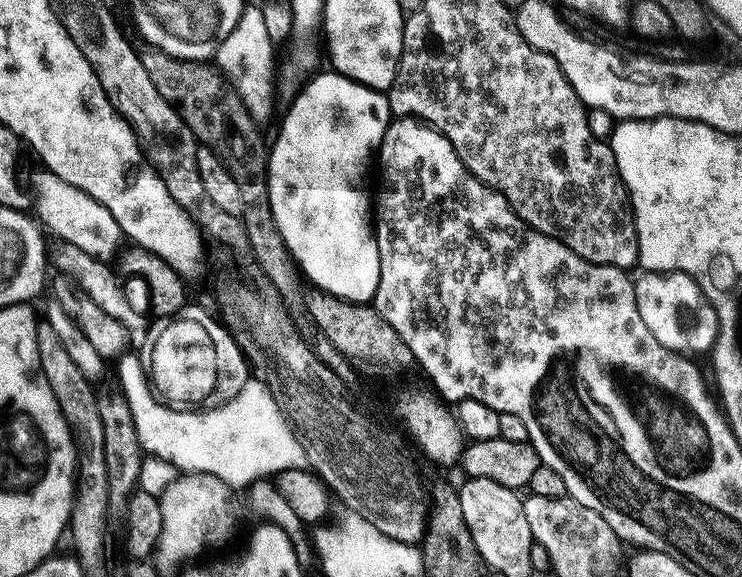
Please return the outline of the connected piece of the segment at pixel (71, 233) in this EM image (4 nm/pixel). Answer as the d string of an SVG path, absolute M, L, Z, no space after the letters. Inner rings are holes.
M40 170L36 176L34 208L35 204L37 212L35 215L38 220L38 215L40 215L39 223L45 229L48 227L61 241L73 243L74 246L78 246L78 249L84 250L86 254L92 255L96 260L108 262L111 261L112 255L112 259L117 255L118 249L121 247L119 244L120 240L122 241L122 233L114 214L110 214L110 210L106 210L106 206L102 206L94 198L90 198L90 194L78 190L78 186L70 186L70 182L58 178L58 174Z

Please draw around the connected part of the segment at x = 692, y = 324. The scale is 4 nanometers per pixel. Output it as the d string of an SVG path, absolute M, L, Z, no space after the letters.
M644 272L635 277L638 314L650 326L650 334L672 352L707 353L716 342L716 309L685 272Z

